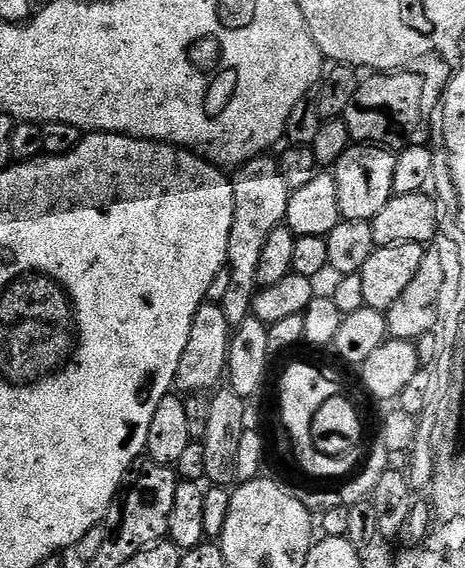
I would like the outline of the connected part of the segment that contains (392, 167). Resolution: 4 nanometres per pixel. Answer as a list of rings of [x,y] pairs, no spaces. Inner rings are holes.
[[[354,144],[334,163],[332,173],[337,180],[338,203],[347,221],[370,222],[389,209],[396,193],[398,172],[398,160],[391,152],[381,145]]]

